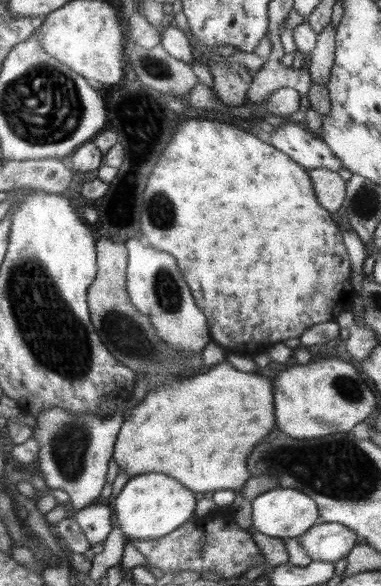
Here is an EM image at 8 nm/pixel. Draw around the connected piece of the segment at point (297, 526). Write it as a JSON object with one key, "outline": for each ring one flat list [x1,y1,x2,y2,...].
{"outline":[[274,488,251,500,252,526,272,538,297,538,320,521,318,505,313,498,298,489]]}

